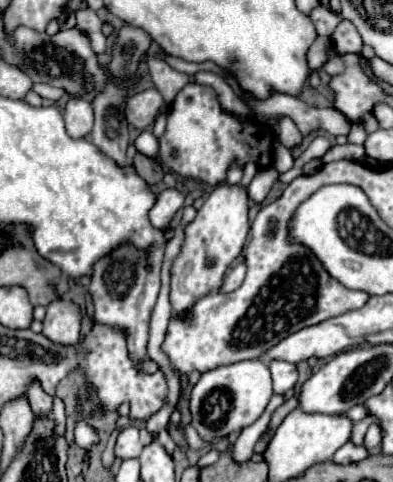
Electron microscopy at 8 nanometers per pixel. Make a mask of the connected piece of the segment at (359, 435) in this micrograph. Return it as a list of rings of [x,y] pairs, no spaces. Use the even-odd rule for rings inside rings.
[[[363,419],[363,421],[353,423],[353,429],[351,429],[351,441],[357,443],[357,445],[363,445],[363,437],[365,437],[367,427],[369,427],[369,419]]]

